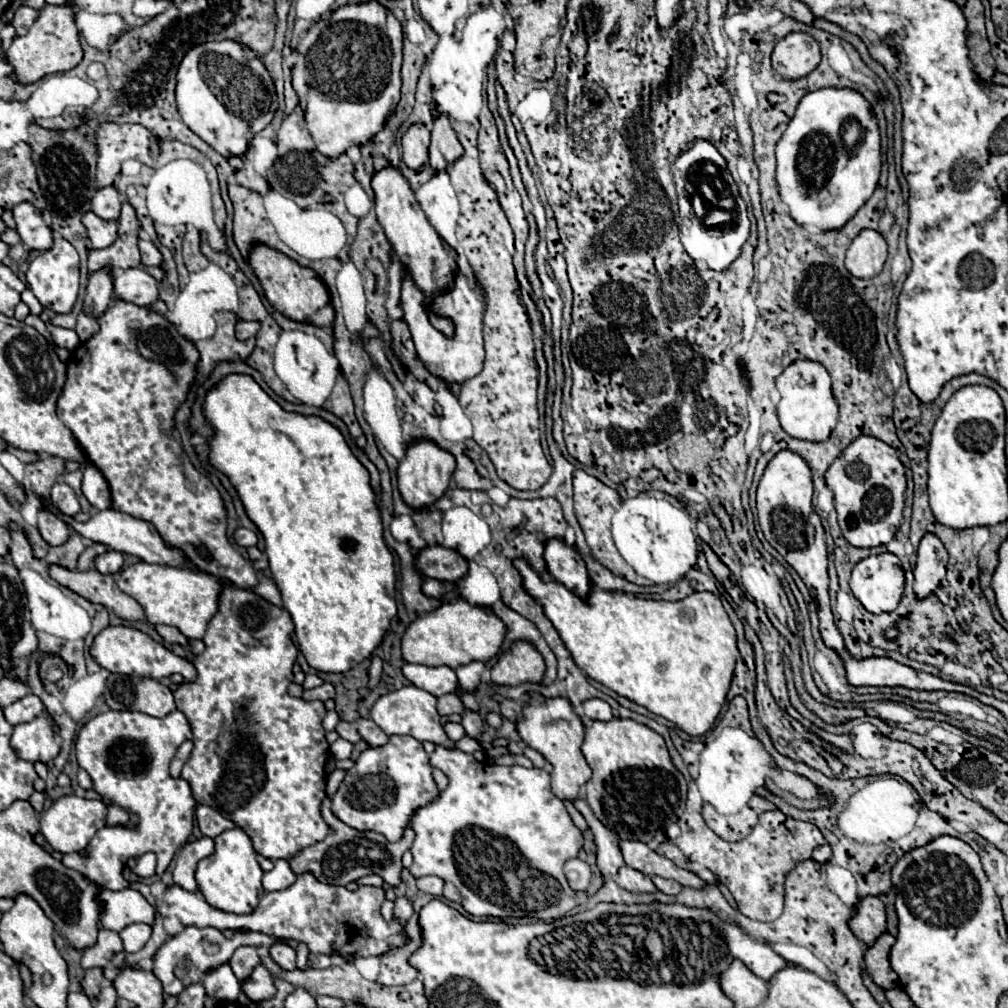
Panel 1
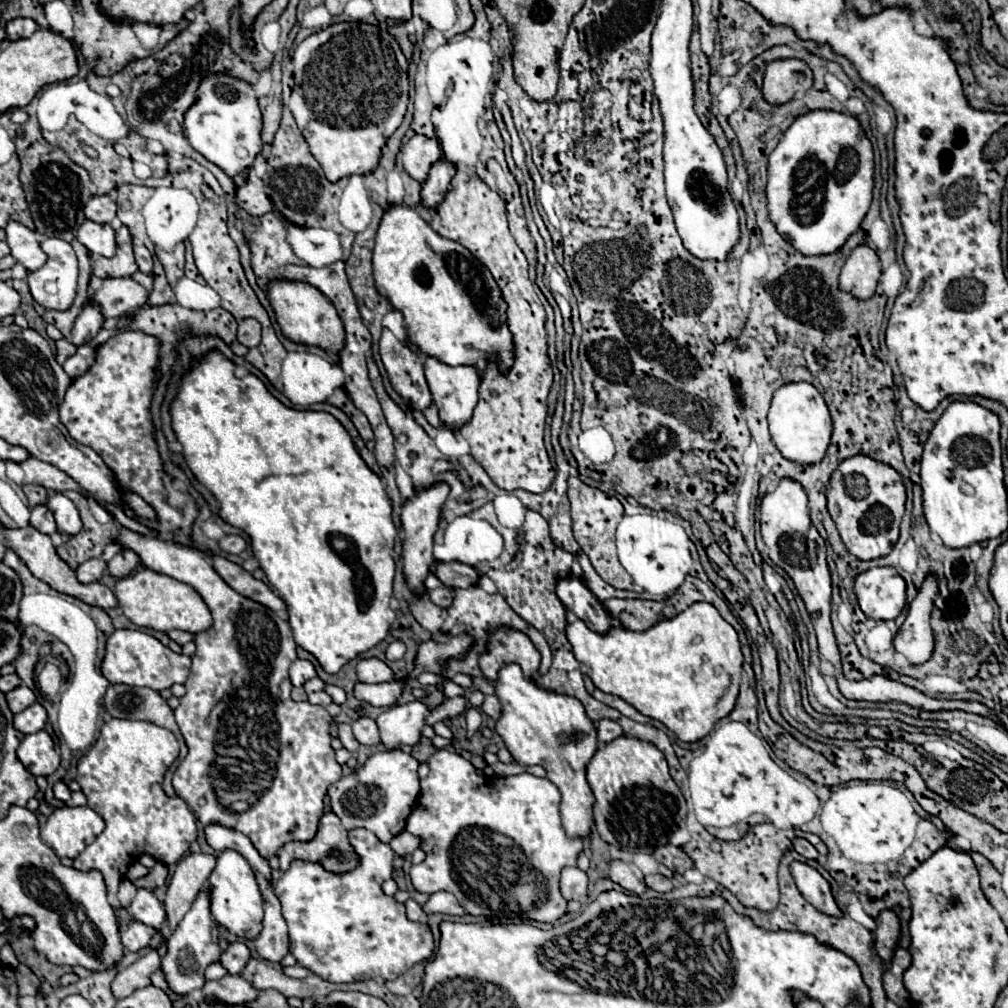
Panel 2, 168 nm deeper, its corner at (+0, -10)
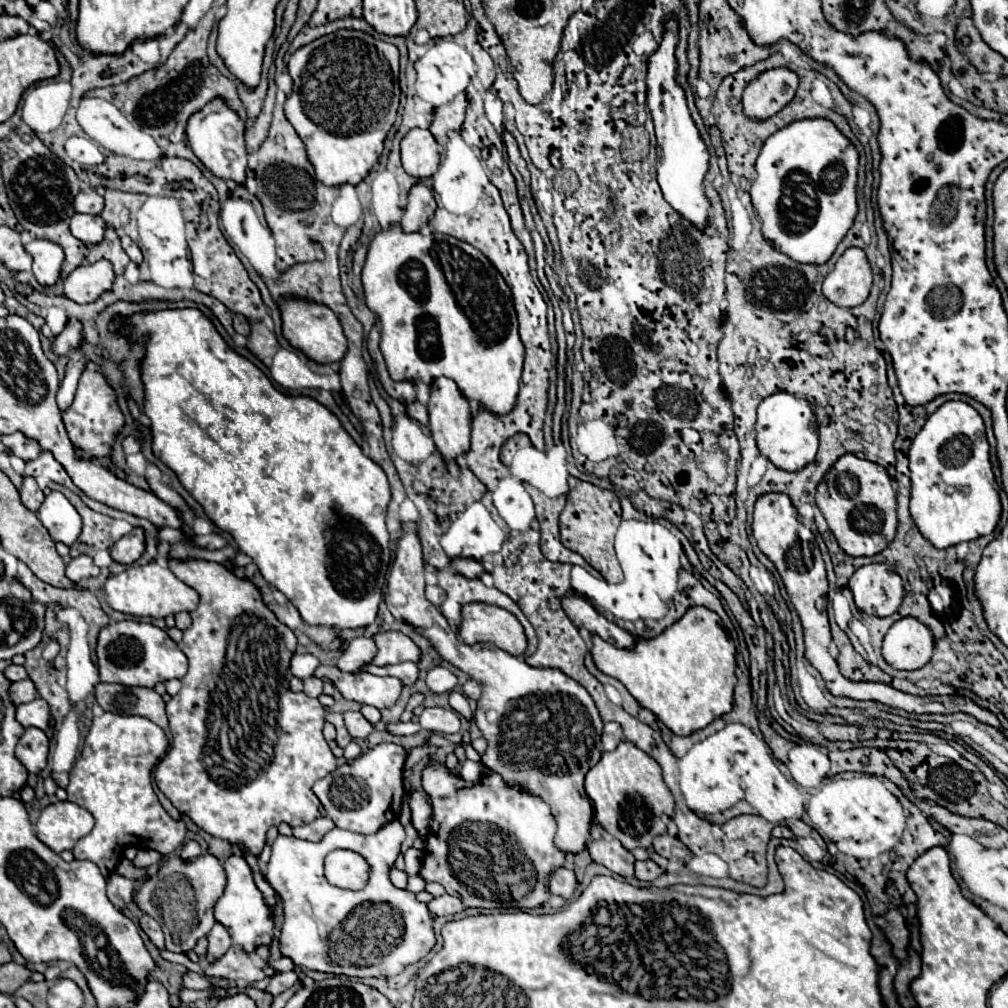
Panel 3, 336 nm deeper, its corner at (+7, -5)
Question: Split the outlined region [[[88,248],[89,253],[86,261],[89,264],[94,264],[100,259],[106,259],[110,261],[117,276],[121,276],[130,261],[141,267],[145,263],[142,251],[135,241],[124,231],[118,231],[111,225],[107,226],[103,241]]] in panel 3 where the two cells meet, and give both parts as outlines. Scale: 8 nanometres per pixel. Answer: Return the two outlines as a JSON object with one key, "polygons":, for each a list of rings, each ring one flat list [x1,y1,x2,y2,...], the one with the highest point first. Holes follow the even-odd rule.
{"polygons":[[[111,225,107,226,103,241,88,248,89,253,86,261,89,264,94,264,96,261,100,261,100,259,106,259,110,261,117,276,121,276,131,261,121,245,118,229,113,228]],[[120,230,118,231,118,234,120,236,121,245,124,248,126,255,128,255,128,258,131,259,131,261,134,262,136,265,142,267,142,265,144,265,145,263,145,258,142,255,140,247,138,247,135,241,133,241,132,238,126,235,124,231]]]}

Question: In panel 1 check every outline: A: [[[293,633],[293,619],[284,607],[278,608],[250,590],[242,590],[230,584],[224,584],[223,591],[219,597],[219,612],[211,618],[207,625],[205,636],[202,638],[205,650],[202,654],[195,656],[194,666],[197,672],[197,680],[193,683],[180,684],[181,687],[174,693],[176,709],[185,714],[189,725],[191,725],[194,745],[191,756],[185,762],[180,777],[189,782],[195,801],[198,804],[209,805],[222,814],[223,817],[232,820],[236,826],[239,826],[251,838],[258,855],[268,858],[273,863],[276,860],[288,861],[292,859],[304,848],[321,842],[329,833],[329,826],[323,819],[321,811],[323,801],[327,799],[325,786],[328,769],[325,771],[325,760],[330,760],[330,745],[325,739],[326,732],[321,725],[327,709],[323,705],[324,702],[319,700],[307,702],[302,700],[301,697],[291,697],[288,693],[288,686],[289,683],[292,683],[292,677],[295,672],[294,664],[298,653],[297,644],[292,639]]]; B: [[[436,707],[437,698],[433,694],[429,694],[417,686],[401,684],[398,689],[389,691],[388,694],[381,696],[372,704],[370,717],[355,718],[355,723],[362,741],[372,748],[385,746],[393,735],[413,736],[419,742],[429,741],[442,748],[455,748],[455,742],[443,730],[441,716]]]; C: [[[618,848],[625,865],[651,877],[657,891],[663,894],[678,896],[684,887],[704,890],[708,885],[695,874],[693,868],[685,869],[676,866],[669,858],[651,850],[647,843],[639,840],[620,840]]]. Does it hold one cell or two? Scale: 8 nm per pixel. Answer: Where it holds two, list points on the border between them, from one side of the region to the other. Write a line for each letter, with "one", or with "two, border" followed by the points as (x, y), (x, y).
A: one
B: two, border (371, 717), (379, 727), (389, 737)
C: two, border (650, 876), (660, 875), (674, 879), (683, 887)

